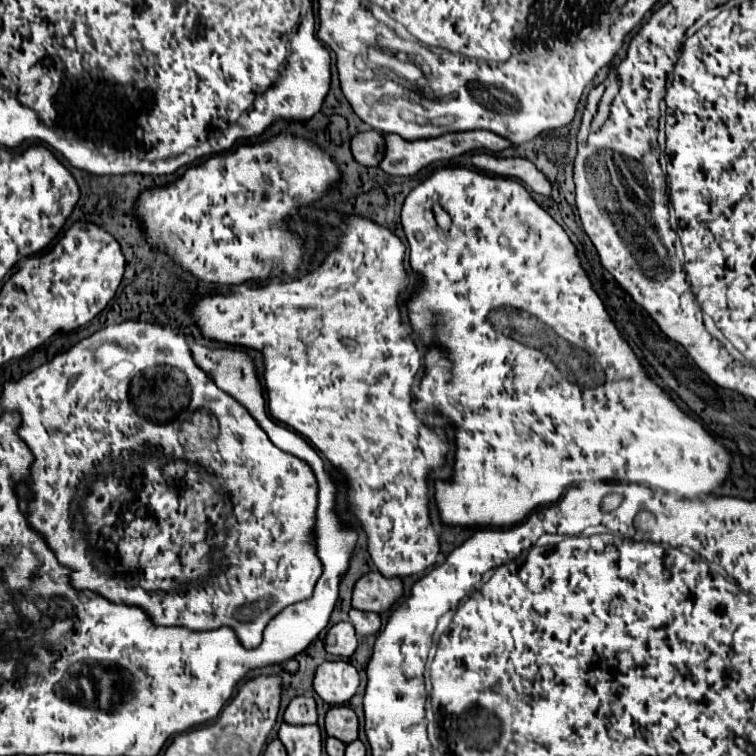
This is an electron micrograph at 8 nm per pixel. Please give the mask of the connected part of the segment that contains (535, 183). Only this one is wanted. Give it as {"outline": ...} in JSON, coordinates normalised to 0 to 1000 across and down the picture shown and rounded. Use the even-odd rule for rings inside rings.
{"outline":[[[630,202],[624,208],[624,216],[627,221],[643,229],[685,237],[693,245],[698,245],[706,255],[714,255],[714,258],[730,255],[730,242],[722,237],[722,231],[704,213],[693,208],[659,208],[648,202]]]}

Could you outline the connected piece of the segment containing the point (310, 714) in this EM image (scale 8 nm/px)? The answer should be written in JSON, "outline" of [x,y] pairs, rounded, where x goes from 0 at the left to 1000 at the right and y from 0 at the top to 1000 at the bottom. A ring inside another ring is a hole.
{"outline":[[[389,922],[376,943],[376,954],[386,959],[405,959],[405,956],[418,956],[421,954],[421,940],[418,940],[418,927],[413,922]]]}

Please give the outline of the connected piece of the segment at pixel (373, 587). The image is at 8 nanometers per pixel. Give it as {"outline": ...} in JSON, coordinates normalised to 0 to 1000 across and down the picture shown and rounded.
{"outline":[[[489,755],[468,774],[466,803],[479,808],[513,808],[534,784],[529,763],[508,763],[503,755]]]}

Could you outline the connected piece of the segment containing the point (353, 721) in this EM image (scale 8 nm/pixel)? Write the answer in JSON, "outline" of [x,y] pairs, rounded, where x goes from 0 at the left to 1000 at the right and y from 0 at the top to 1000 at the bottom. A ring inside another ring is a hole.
{"outline":[[[444,933],[431,943],[431,970],[455,983],[474,978],[474,946],[460,933]]]}

